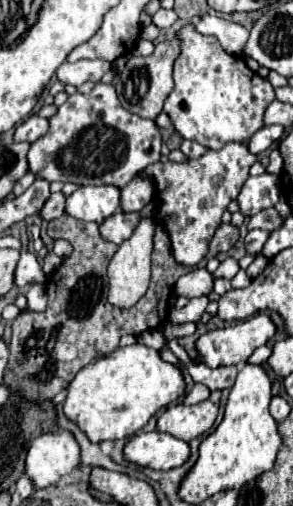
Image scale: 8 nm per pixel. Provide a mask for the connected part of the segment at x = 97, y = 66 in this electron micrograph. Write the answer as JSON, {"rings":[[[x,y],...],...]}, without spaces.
{"rings":[[[92,59],[92,61],[76,61],[76,63],[70,63],[70,61],[64,61],[58,71],[56,71],[56,77],[58,81],[62,81],[64,85],[70,83],[70,85],[82,85],[86,81],[94,81],[98,83],[102,79],[102,75],[110,69],[110,63],[108,61],[102,61],[102,59]]]}

